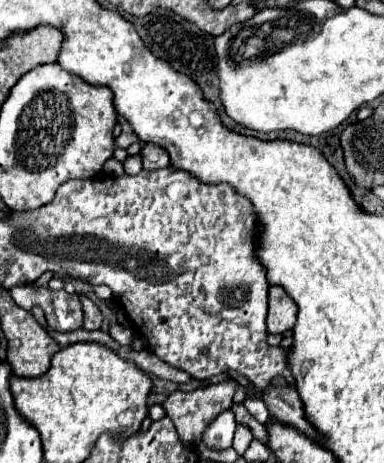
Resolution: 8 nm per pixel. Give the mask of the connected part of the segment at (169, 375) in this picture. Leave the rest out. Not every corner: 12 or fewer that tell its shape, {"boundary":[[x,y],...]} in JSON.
{"boundary":[[148,349],[118,353],[140,369],[174,383],[188,383],[188,373],[164,363]]}

